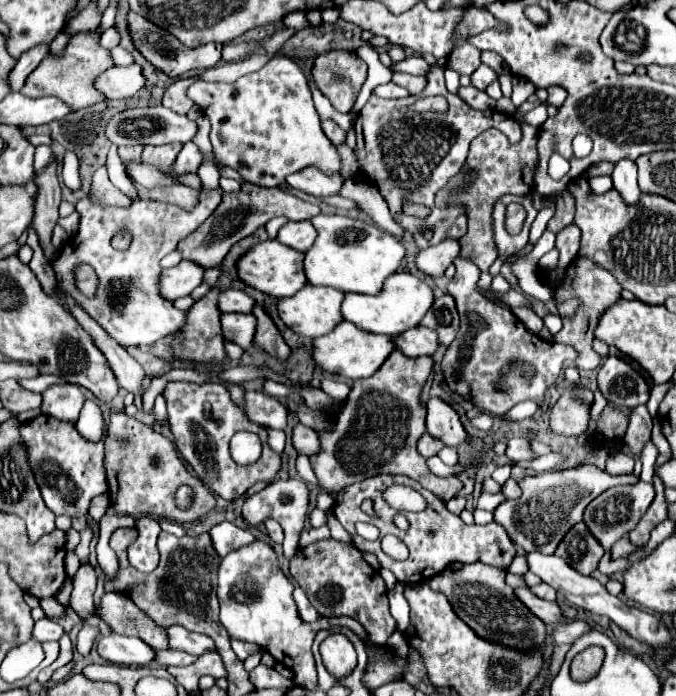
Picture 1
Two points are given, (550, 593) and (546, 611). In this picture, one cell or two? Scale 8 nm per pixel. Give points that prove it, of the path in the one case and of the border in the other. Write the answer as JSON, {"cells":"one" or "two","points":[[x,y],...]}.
{"cells":"two","points":[[530,588],[531,592],[533,592],[535,596],[538,596],[543,600],[548,600],[549,602],[557,602]]}

